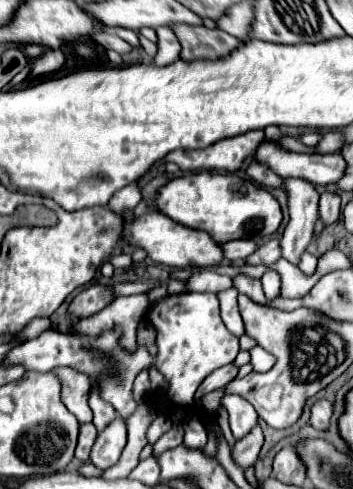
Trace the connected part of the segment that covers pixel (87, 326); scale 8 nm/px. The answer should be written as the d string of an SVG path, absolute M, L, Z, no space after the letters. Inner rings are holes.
M132 295L132 297L116 297L102 311L80 319L74 325L74 331L80 333L102 333L104 329L112 329L120 325L124 329L124 349L136 347L136 327L148 307L148 295Z

